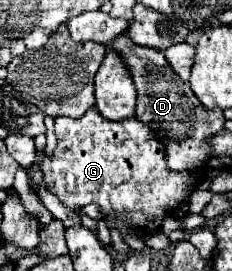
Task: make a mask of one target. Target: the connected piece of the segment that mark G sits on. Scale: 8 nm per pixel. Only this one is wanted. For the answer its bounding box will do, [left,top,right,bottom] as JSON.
[41,108,205,238]

